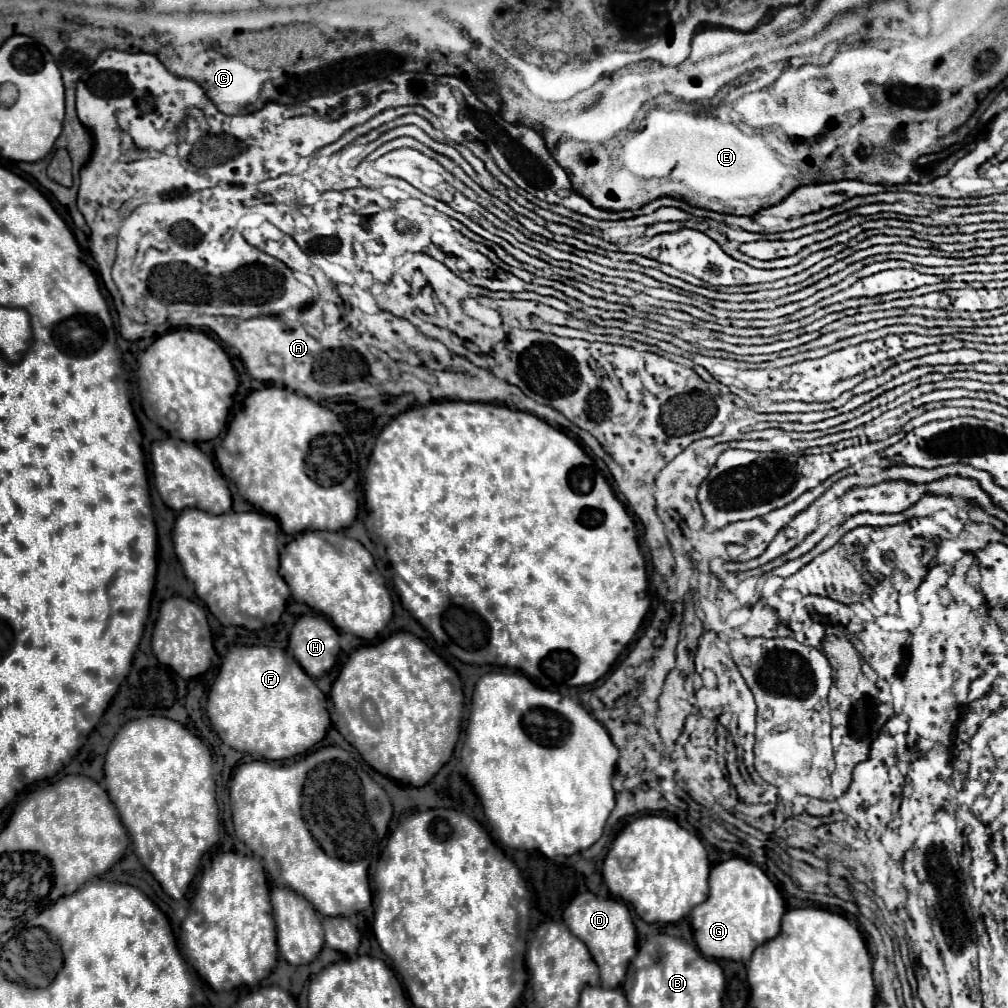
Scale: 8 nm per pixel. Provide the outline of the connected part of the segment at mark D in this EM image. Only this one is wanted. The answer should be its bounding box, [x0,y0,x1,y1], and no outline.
[563,892,637,988]

